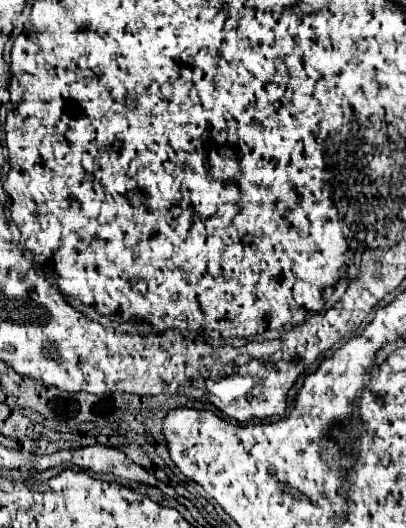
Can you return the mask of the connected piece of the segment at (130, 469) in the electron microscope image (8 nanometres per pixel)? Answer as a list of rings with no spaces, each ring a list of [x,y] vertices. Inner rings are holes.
[[[91,445],[91,447],[81,447],[75,451],[61,451],[43,459],[45,459],[43,463],[47,463],[49,467],[59,465],[59,463],[73,463],[93,473],[113,473],[123,479],[157,485],[157,477],[151,475],[145,467],[133,463],[123,451],[105,447],[105,445]]]

